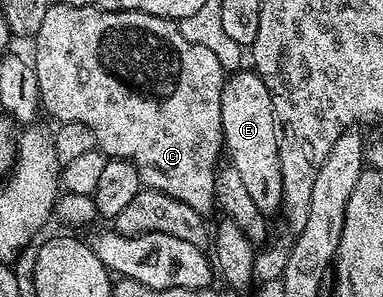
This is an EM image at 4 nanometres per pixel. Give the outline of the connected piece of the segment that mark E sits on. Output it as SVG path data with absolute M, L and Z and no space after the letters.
M236 70L225 79L224 89L222 90L222 132L224 134L224 152L227 159L234 166L234 170L238 170L238 175L242 177L242 182L246 185L246 191L250 194L250 198L254 198L254 206L258 206L261 212L271 214L271 212L279 213L284 202L284 191L282 190L282 166L280 165L280 134L274 114L274 102L270 98L270 90L266 90L266 82L262 82L262 78L254 70Z

